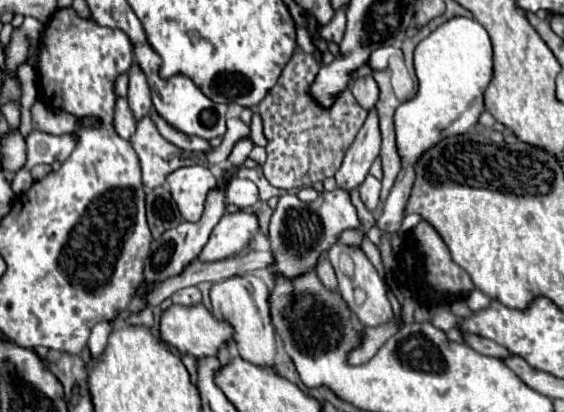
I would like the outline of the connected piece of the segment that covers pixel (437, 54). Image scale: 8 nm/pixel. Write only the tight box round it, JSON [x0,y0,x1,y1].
[376,17,492,235]

